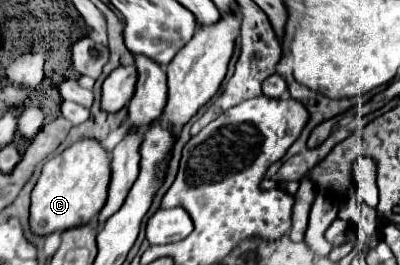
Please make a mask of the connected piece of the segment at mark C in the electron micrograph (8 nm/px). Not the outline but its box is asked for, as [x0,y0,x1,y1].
[31,139,111,235]

